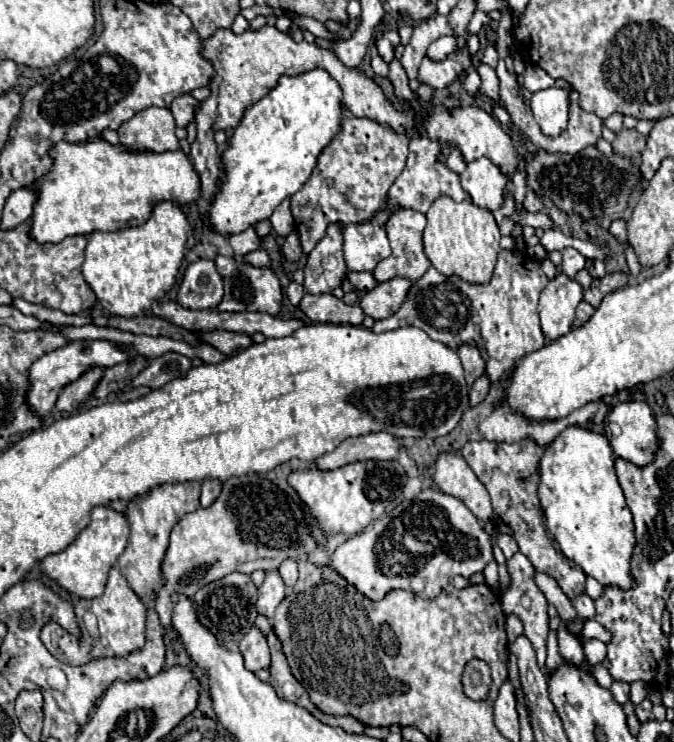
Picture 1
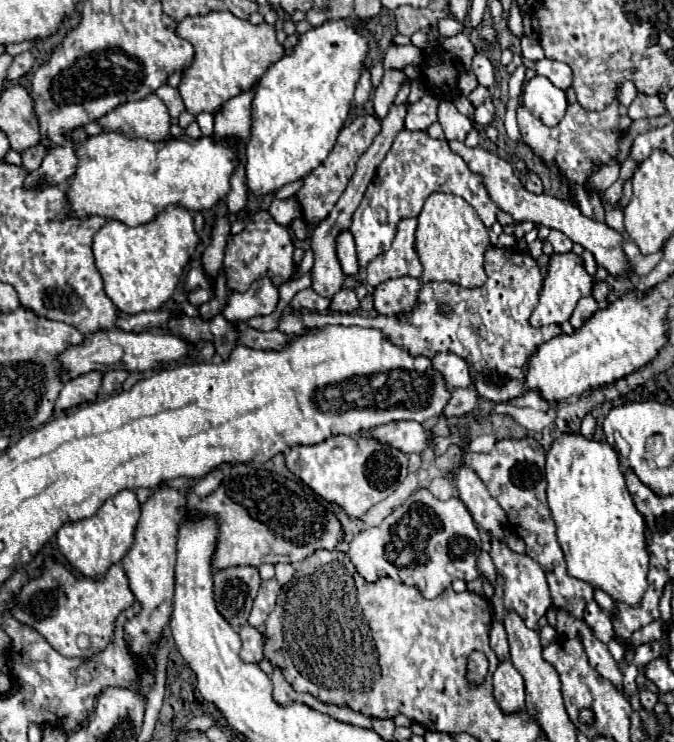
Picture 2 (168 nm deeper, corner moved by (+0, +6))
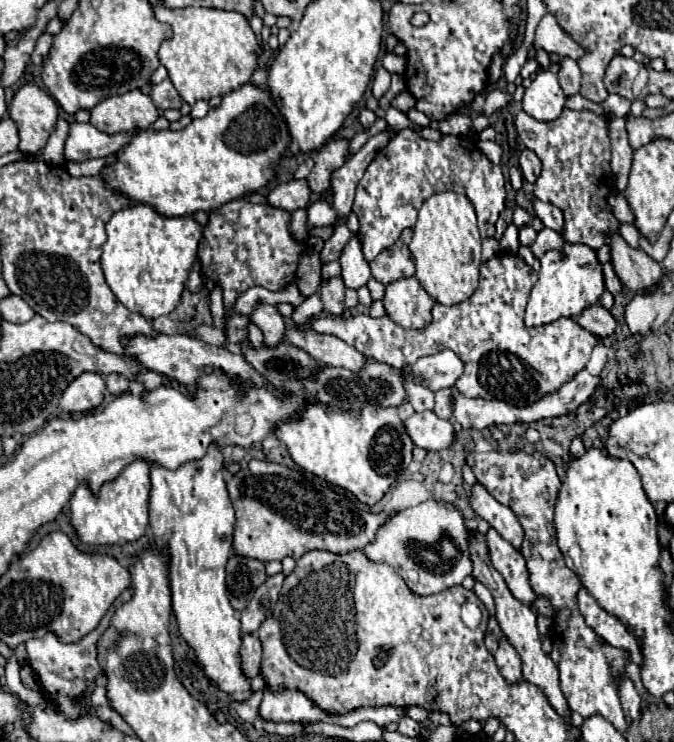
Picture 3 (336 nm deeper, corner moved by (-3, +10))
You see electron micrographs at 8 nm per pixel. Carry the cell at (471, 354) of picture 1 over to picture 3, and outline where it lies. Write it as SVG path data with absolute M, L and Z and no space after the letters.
M441 350L431 356L419 358L411 366L411 376L415 384L423 384L429 390L437 392L447 386L455 386L455 382L463 374L463 362L453 350Z

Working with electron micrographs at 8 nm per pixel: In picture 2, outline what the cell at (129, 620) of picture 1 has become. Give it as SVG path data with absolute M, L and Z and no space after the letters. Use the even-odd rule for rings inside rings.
M48 556L42 562L42 576L32 578L14 596L14 606L10 608L10 614L20 624L42 634L48 640L48 644L60 654L90 658L92 654L106 648L114 632L116 616L124 608L132 606L132 602L134 602L134 594L128 586L128 578L120 562L112 564L102 580L92 580L92 578L74 576L56 558ZM78 634L86 634L90 638L90 648L80 650L76 646Z

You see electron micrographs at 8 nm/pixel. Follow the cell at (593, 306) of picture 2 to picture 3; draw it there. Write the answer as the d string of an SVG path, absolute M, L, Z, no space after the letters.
M591 304L587 306L579 316L577 316L577 324L583 326L585 330L597 334L599 338L603 336L611 336L615 330L615 320L611 316L611 312L607 308L603 308L601 304Z

